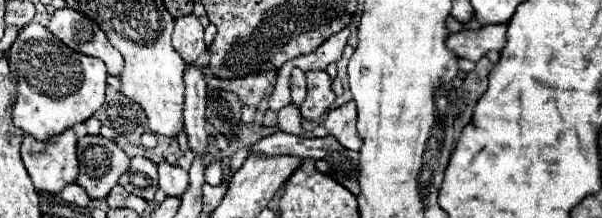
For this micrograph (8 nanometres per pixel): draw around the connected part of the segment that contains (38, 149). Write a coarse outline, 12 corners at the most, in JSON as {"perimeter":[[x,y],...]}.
{"perimeter":[[72,129],[36,141],[22,161],[38,191],[62,191],[78,177]]}

